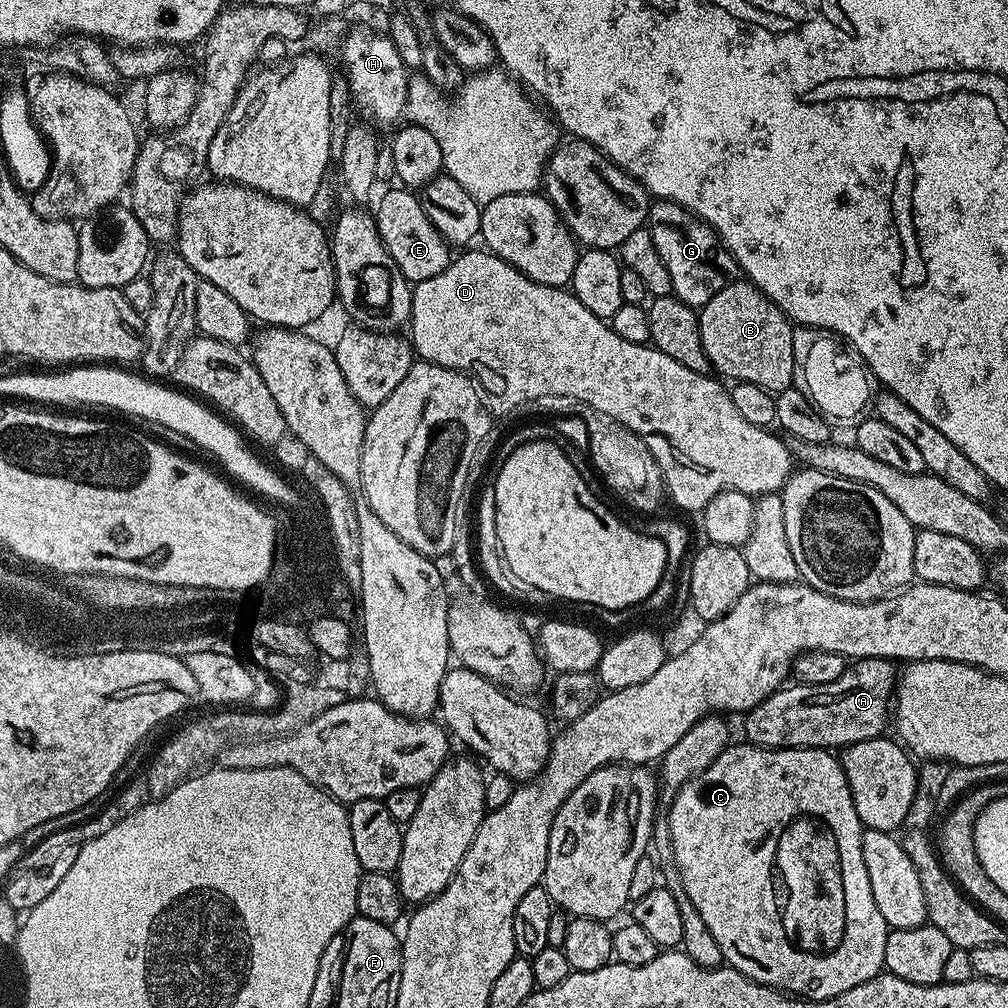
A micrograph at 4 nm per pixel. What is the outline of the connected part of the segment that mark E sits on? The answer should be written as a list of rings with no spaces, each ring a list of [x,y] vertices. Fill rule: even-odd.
[[[395,187],[386,191],[374,207],[376,225],[387,252],[397,262],[409,283],[417,284],[440,274],[452,259],[452,253],[449,252],[449,243],[425,213],[421,199],[409,189]]]

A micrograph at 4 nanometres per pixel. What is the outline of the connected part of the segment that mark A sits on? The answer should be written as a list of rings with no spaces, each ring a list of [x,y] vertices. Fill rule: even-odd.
[[[866,658],[849,663],[844,673],[826,686],[806,686],[793,683],[792,688],[781,686],[758,706],[754,706],[743,717],[744,732],[749,741],[762,748],[823,748],[843,750],[863,740],[874,740],[890,724],[890,709],[894,704],[894,693],[898,679],[898,668],[893,661],[882,658]]]

